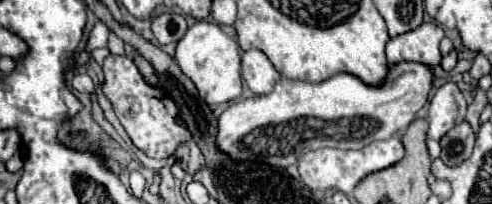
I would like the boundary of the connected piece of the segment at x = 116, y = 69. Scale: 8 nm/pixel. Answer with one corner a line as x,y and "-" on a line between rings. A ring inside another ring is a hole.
110,54
110,56
106,56
106,60
102,64
102,72
104,72
102,92
112,102
112,108
116,112
120,124
124,126
132,144
138,150
142,150
150,158
166,160
176,154
180,144
190,140
192,134
188,132
186,124
178,122
178,116
180,116
178,106
172,102
172,98
162,88
150,86
142,78
142,74
138,72
136,64
130,58

